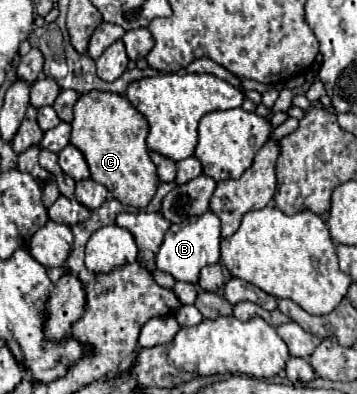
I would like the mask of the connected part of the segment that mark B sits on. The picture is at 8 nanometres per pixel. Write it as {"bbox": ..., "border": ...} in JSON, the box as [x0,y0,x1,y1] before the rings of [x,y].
{"bbox":[156,210,220,284],"border":[[[208,210],[202,216],[190,216],[180,224],[172,224],[164,234],[164,242],[156,254],[156,268],[172,274],[176,280],[196,284],[200,270],[220,262],[220,220]]]}

